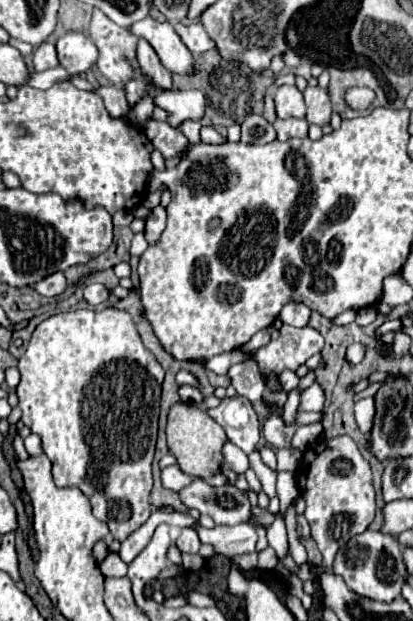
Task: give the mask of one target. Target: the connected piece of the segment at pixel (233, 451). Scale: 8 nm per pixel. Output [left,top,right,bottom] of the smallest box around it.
[223,439,257,501]

